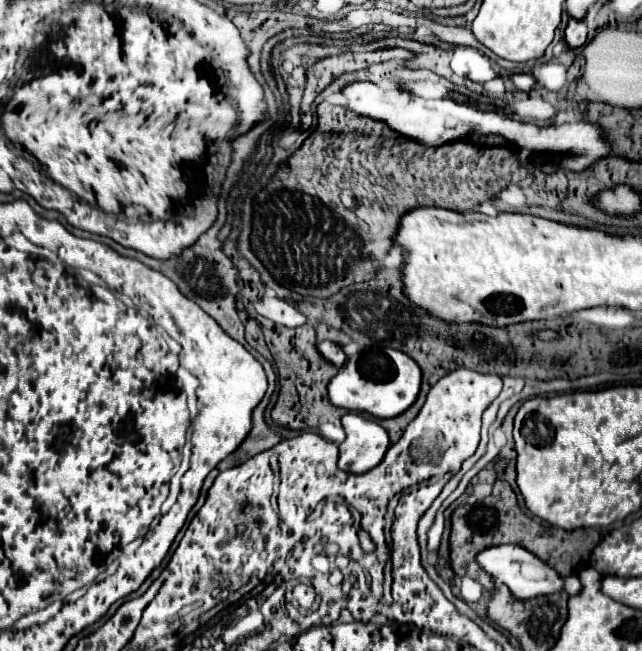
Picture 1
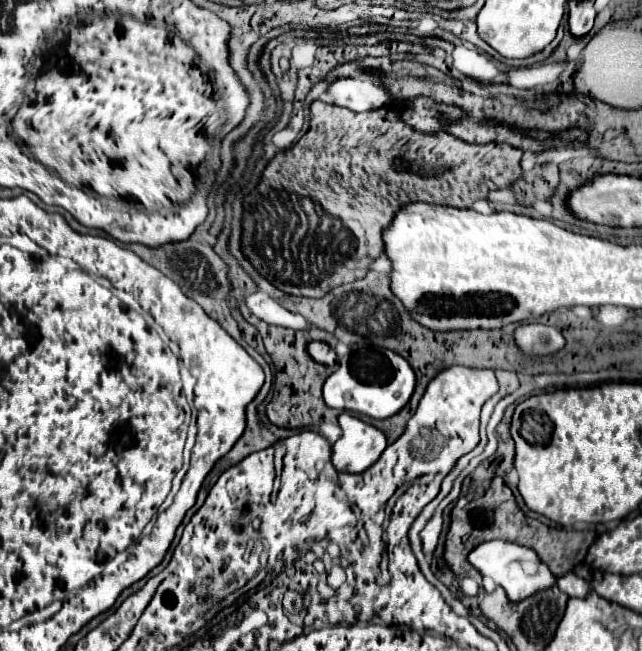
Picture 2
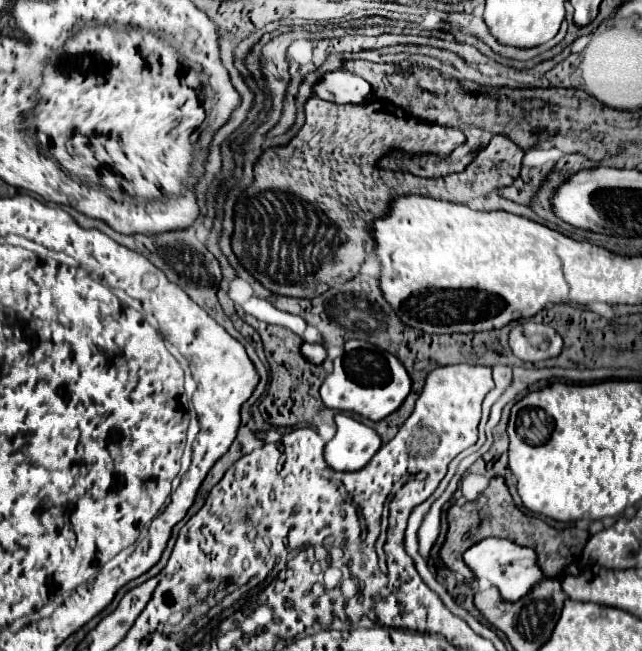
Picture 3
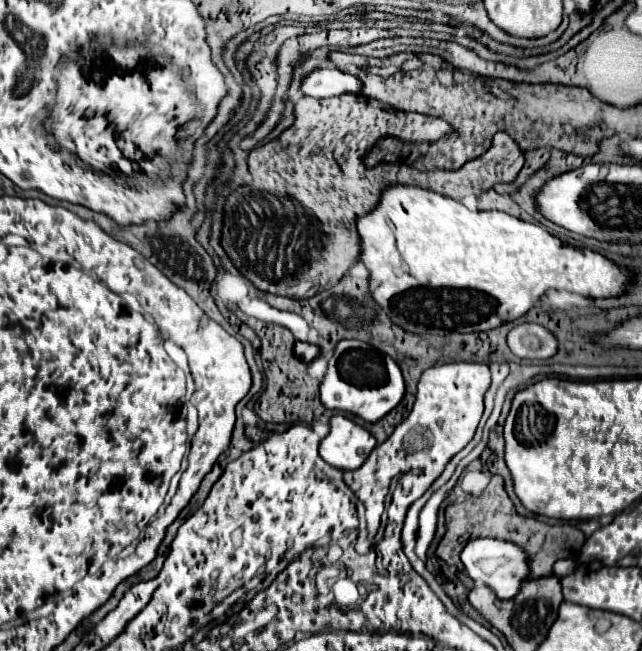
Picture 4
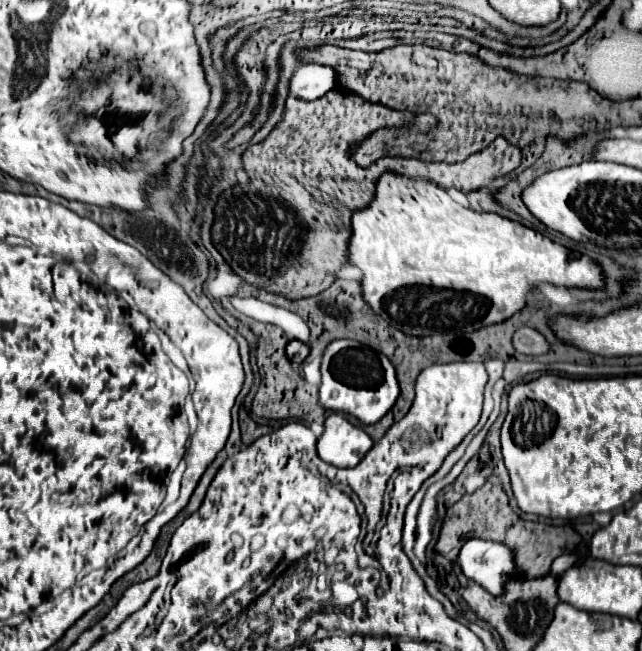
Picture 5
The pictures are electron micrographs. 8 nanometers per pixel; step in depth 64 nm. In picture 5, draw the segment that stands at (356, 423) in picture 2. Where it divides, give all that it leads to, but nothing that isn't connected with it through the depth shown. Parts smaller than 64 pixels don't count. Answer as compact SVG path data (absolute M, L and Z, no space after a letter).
M330 414L326 418L326 430L318 440L318 456L336 468L352 468L366 456L366 452L372 446L374 446L374 440L360 426L350 424L342 414Z

